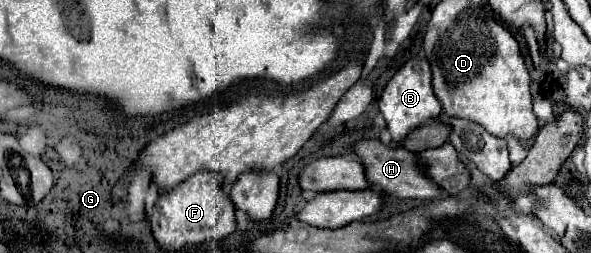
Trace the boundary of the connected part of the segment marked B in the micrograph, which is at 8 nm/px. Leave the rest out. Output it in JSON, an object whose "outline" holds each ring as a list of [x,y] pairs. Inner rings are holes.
{"outline":[[[417,55],[401,65],[401,69],[385,85],[381,99],[379,99],[379,109],[389,125],[395,145],[397,145],[397,141],[401,141],[401,137],[405,137],[405,133],[409,133],[409,129],[415,129],[417,125],[421,125],[429,119],[435,119],[441,113],[441,103],[437,101],[437,97],[433,93],[431,69],[429,69],[429,61],[425,57]]]}

